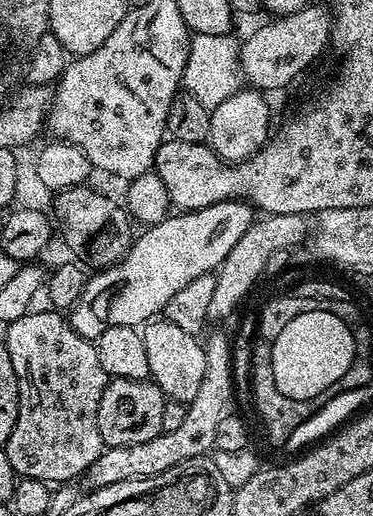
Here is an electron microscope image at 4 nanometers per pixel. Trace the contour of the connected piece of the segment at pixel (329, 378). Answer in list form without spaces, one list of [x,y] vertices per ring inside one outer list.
[[[327,311],[301,313],[286,320],[284,330],[272,340],[272,377],[284,397],[312,398],[348,372],[354,357],[354,334],[340,317]]]

